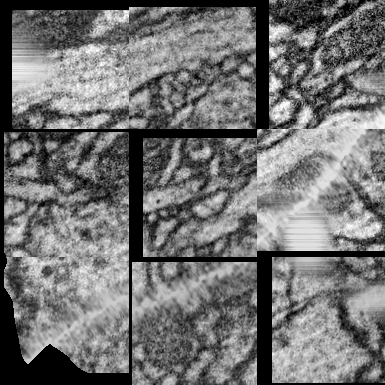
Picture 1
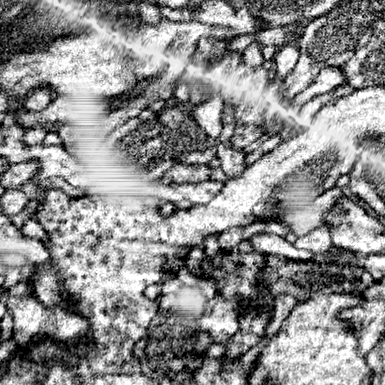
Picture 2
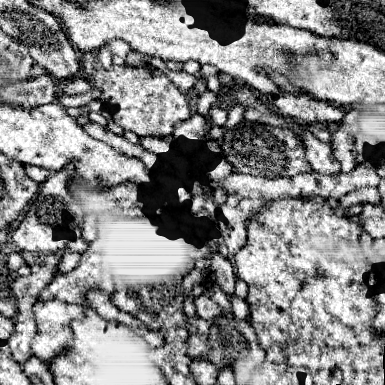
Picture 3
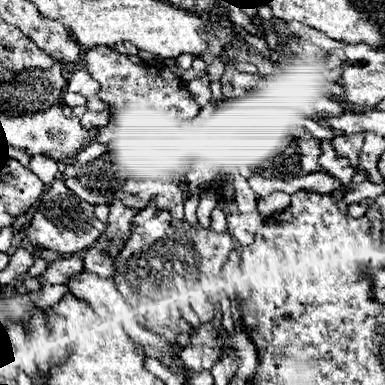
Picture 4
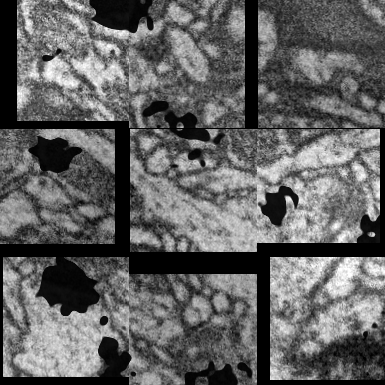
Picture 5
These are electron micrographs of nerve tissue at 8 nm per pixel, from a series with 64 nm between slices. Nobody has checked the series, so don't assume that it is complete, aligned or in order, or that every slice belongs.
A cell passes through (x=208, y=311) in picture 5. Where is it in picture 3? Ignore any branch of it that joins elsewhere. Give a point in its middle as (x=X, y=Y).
(x=207, y=310)

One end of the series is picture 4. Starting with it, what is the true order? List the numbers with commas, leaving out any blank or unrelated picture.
4, 3, 1, 2, 5

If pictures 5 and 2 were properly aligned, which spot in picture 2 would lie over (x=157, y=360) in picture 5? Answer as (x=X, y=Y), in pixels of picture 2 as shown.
(x=233, y=346)

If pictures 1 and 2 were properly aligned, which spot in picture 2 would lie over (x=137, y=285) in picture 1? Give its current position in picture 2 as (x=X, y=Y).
(x=145, y=276)

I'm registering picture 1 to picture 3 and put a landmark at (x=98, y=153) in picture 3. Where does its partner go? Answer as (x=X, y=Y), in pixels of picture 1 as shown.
(x=280, y=153)

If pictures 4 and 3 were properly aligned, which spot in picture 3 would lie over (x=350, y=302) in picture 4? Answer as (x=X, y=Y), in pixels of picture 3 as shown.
(x=359, y=300)

